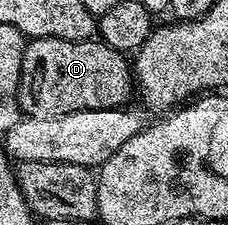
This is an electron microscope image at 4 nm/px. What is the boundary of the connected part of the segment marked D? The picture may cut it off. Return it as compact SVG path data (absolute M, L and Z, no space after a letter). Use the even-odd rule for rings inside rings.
M51 37L26 42L17 90L22 116L42 119L87 109L124 108L134 91L135 75L130 60L103 42L81 39L76 43Z

